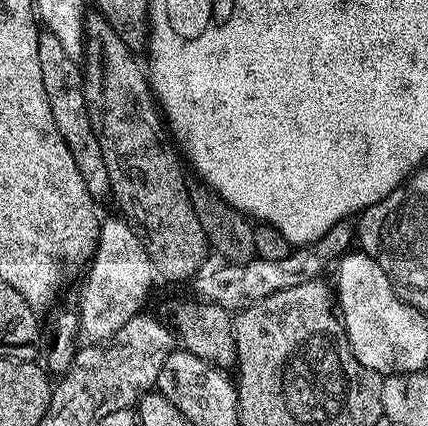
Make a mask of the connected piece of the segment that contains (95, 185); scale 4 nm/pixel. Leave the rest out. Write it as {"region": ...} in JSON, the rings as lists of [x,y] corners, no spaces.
{"region":[[[48,32],[39,35],[37,60],[41,60],[41,80],[45,84],[45,96],[49,96],[57,132],[61,132],[69,152],[73,152],[73,164],[77,164],[77,172],[81,172],[85,180],[85,188],[89,188],[92,196],[110,195],[111,181],[109,172],[105,168],[105,156],[101,156],[101,144],[97,144],[97,136],[93,132],[93,124],[89,120],[89,112],[85,104],[83,70],[80,63],[64,51],[64,46],[54,34]]]}

